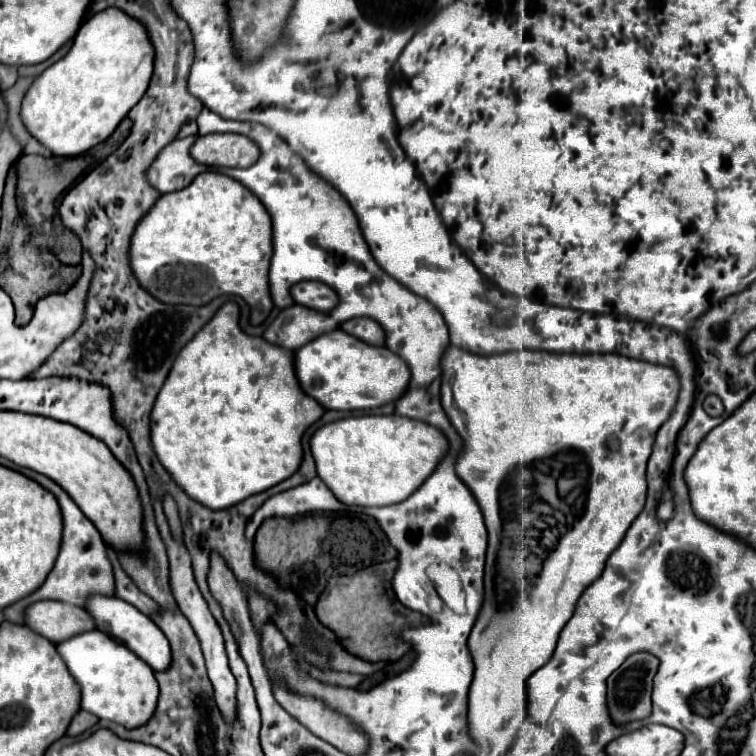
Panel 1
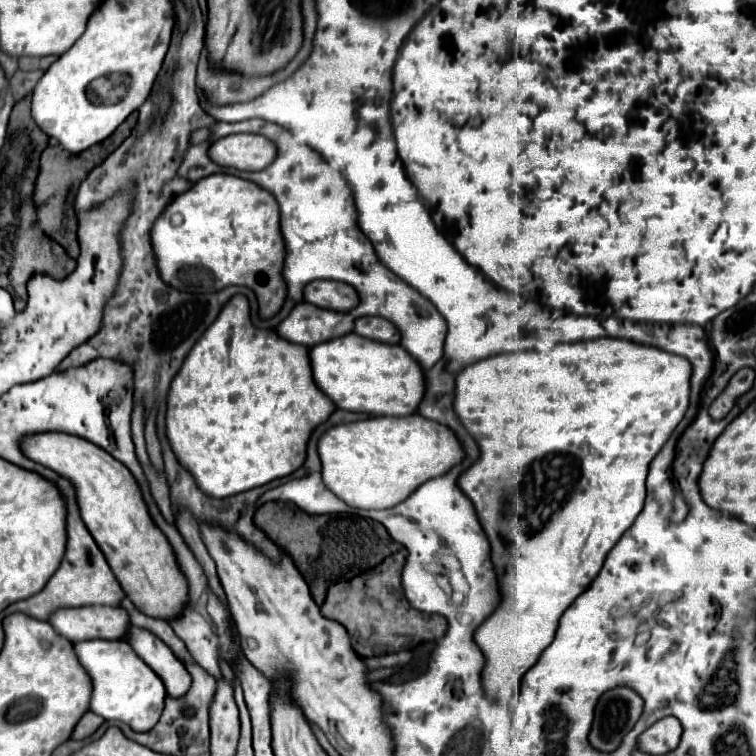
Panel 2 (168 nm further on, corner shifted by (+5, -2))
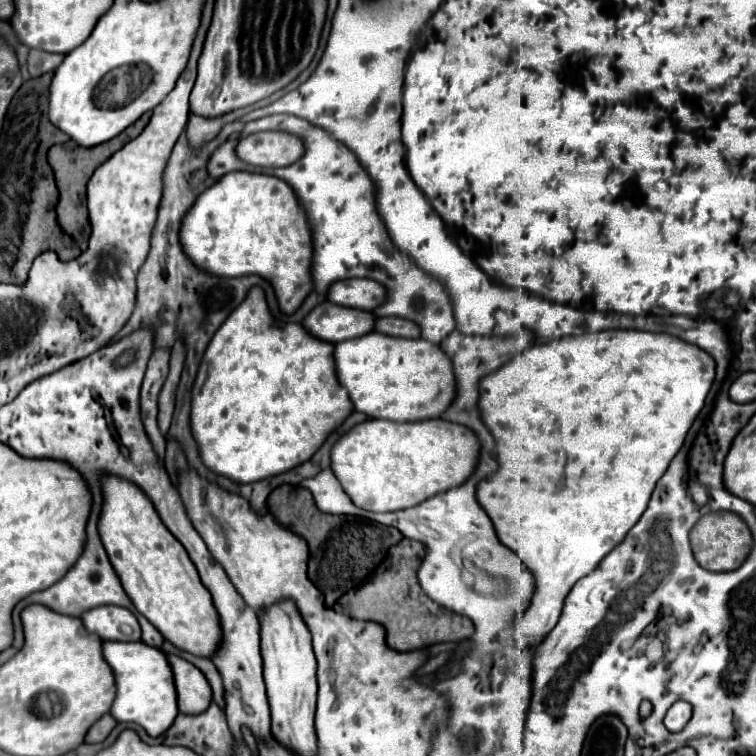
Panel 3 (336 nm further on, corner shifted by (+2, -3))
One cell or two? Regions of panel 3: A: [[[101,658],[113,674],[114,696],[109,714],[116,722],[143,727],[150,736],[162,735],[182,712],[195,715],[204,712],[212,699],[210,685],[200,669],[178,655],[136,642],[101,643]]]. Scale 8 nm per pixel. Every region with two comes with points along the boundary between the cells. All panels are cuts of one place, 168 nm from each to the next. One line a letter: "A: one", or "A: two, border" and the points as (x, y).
A: two, border (165, 653), (164, 658), (172, 673), (172, 682), (176, 693), (176, 706), (179, 711)

